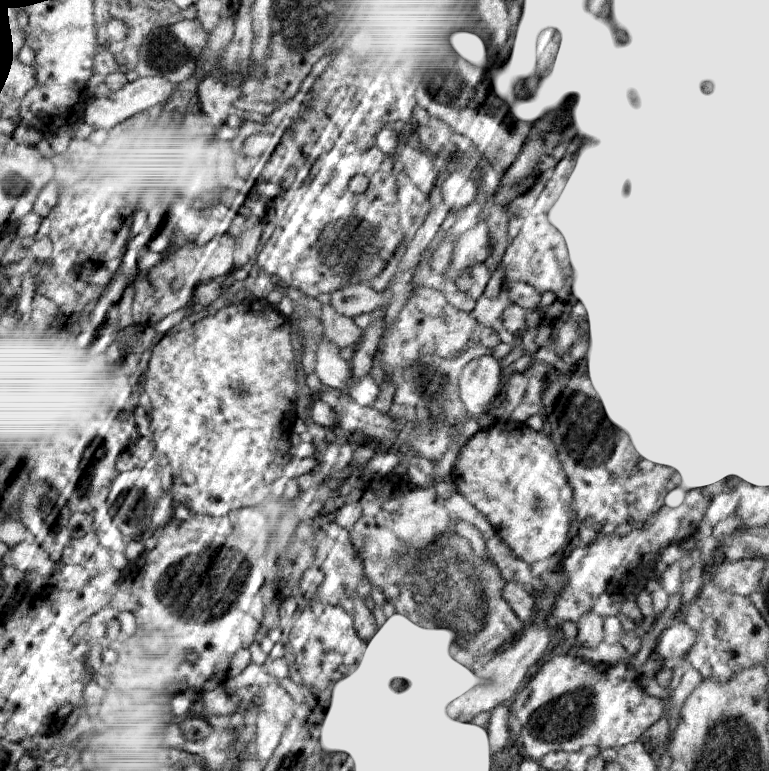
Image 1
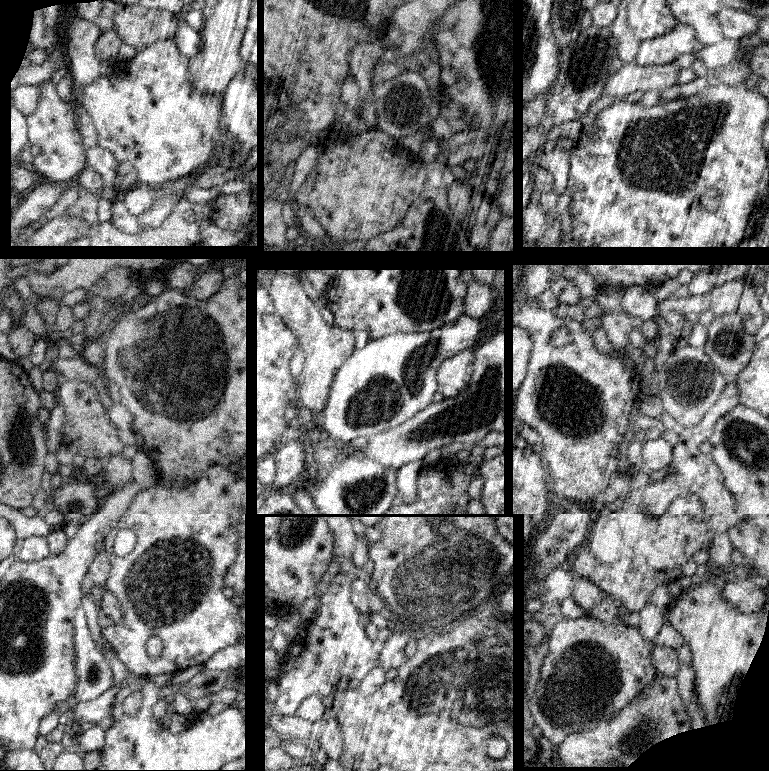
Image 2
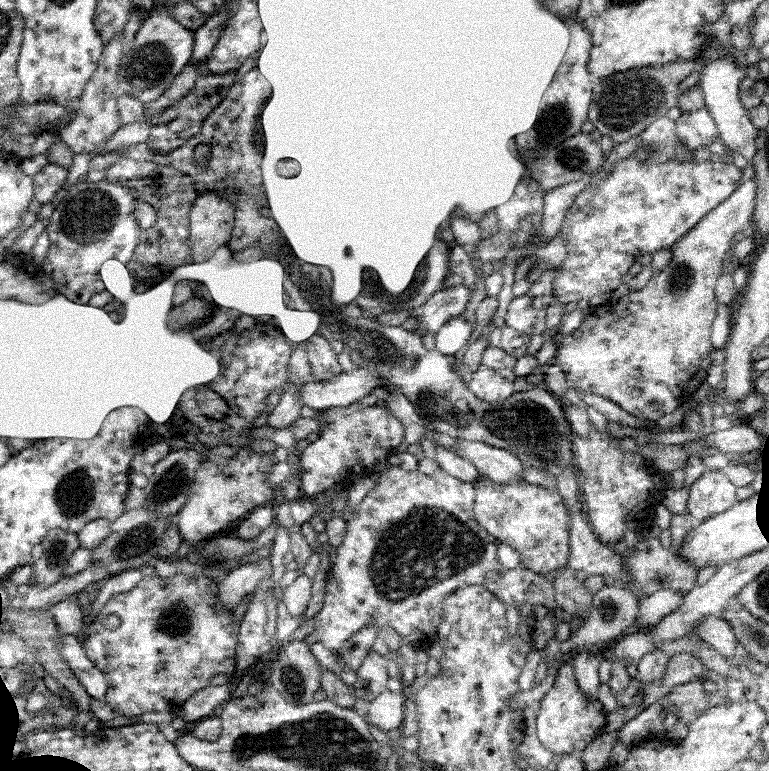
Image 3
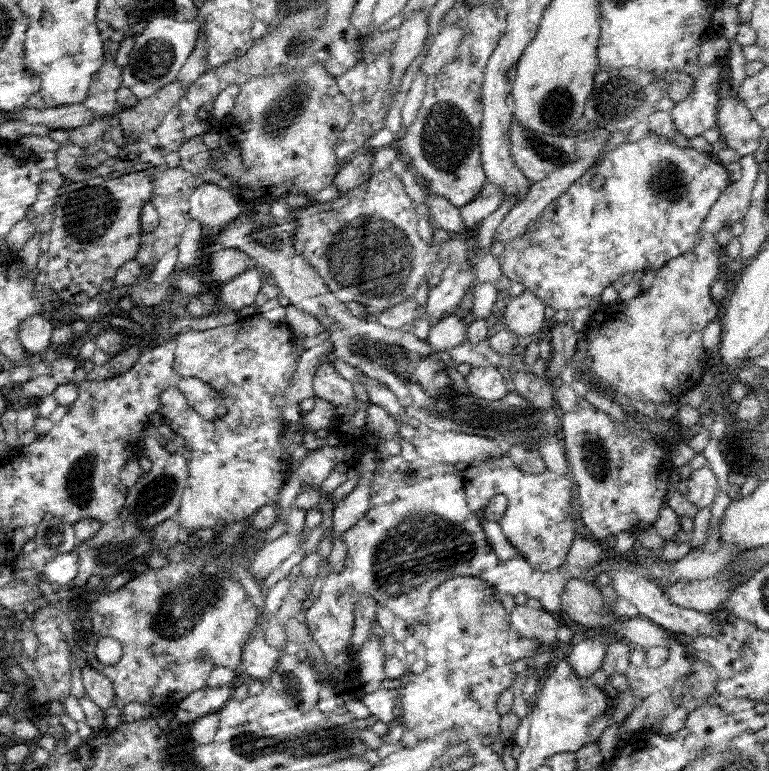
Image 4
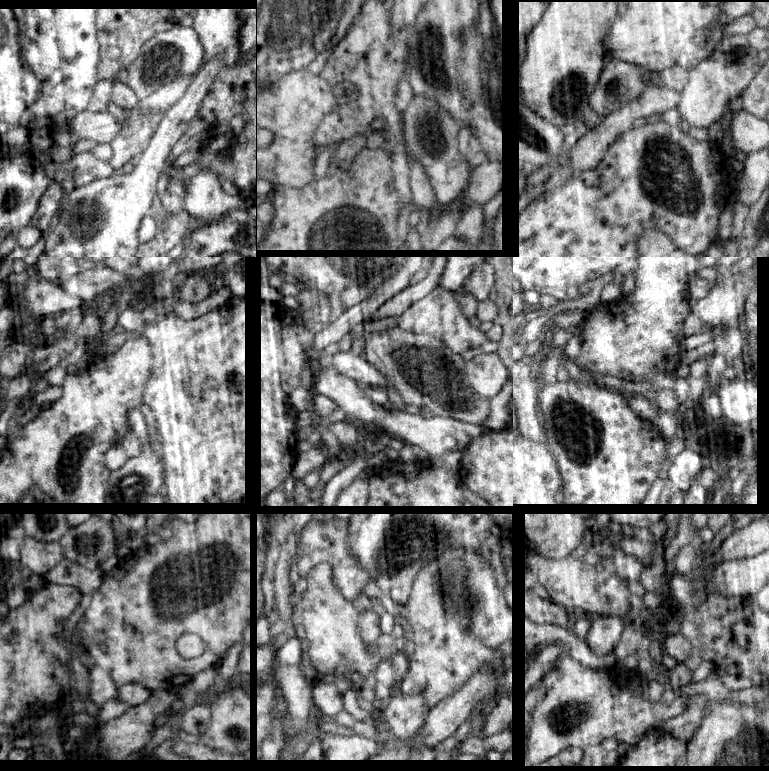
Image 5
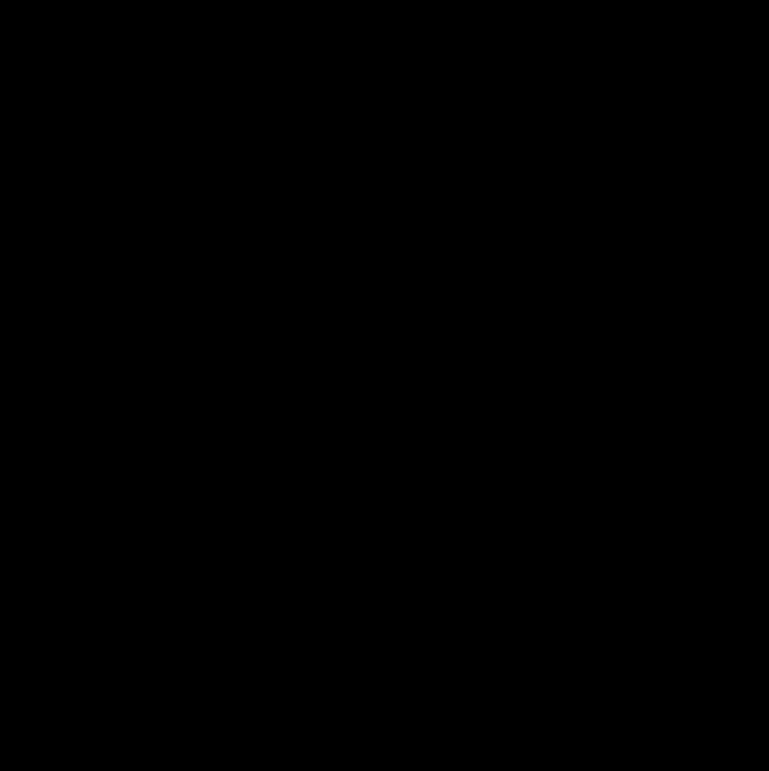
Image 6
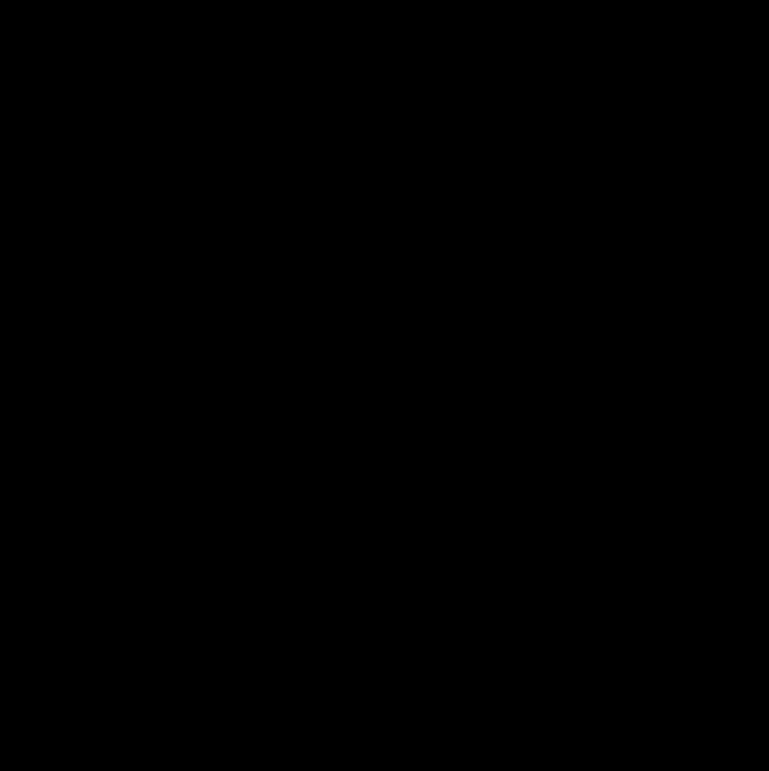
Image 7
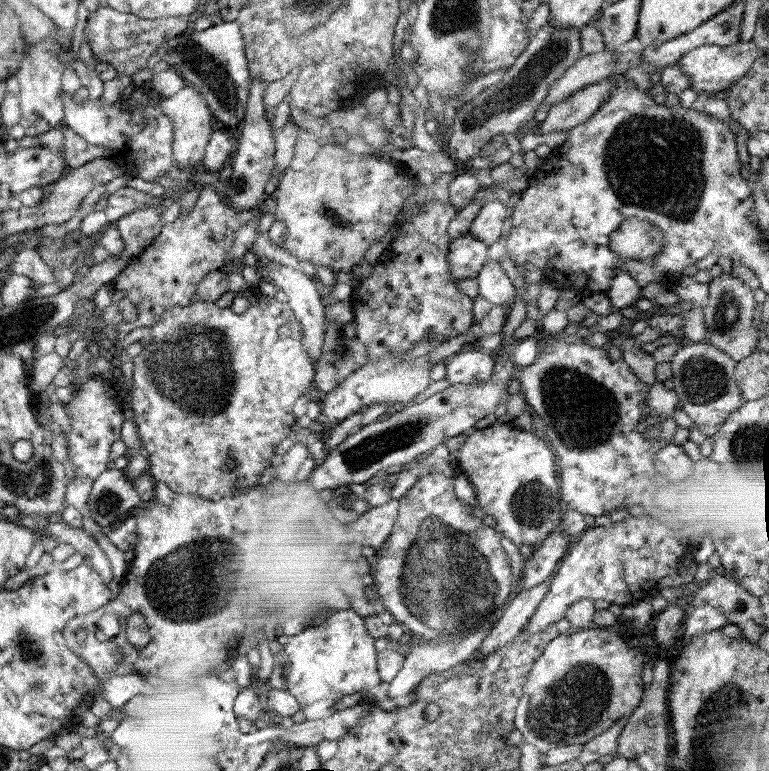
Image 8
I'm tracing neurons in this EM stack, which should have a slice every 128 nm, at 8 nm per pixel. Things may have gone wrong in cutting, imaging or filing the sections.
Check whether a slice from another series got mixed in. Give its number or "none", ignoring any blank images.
none

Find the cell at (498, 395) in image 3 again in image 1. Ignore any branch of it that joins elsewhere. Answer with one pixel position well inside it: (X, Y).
(479, 384)

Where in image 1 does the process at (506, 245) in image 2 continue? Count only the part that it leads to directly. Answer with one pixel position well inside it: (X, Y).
(489, 312)

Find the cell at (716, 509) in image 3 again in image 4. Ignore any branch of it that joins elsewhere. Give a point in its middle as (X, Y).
(702, 490)

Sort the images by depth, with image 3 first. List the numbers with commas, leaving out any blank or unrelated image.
3, 4, 5, 1, 8, 2

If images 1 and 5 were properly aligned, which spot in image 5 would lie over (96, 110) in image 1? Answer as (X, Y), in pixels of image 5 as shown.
(95, 119)

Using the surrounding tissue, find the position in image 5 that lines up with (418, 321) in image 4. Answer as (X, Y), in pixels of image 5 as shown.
(422, 312)

